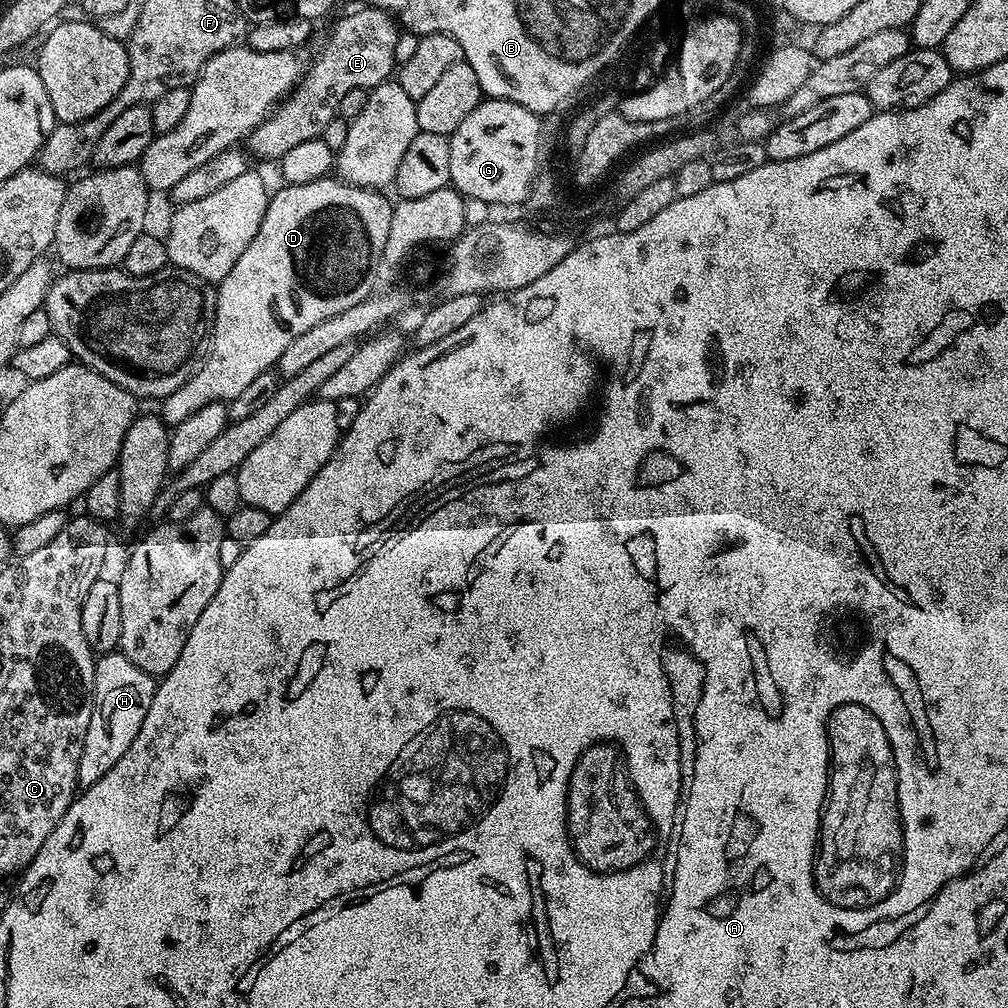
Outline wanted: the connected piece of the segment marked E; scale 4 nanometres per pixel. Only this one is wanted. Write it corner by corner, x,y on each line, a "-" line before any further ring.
365,6
357,12
352,12
349,16
338,21
332,28
332,33
328,36
328,41
324,44
324,49
316,56
313,64
307,65
304,77
299,84
292,89
290,95
281,100
280,107
264,119
246,139
247,151
253,157
260,160
279,161
282,154
287,154
293,146
298,146
302,142
310,142
323,137
326,126
330,126
332,120
337,119
340,111
340,103
344,95
355,88
367,88
369,90
377,88
385,80
393,75
397,67
394,58
394,45
398,43
401,29
391,12
385,12
382,8

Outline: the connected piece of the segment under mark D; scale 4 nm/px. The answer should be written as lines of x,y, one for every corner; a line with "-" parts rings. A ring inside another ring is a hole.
339,178
306,182
306,186
284,184
277,192
275,189
271,193
266,206
266,214
262,218
262,226
258,226
258,234
254,234
254,242
250,242
250,246
246,246
242,258
238,258
238,262
234,262
234,270
230,270
230,274
226,274
226,278
220,281
215,289
216,316
212,322
210,347
207,349
202,363
180,388
174,390
169,396
165,396
159,405
161,408
158,409
158,412
165,424
169,426
181,424
186,418
190,418
190,414
194,414
194,410
202,410
202,406
230,402
234,398
238,398
238,394
242,394
242,390
246,390
246,386
250,386
250,382
254,382
254,378
258,378
258,374
275,369
279,365
286,346
290,346
290,342
294,342
294,338
298,338
298,334
306,334
306,330
310,330
310,326
318,326
318,322
326,322
326,318
330,318
334,314
342,314
346,310
350,310
350,306
358,306
358,302
362,302
377,291
376,279
380,276
380,264
382,265
384,260
386,238
390,238
390,218
394,207
393,201
388,201
384,195
383,191
374,188
356,188

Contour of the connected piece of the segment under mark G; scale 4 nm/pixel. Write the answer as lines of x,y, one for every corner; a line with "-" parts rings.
481,99
466,122
451,134
451,187
469,201
523,205
531,194
528,176
532,176
532,160
536,160
536,143
538,130
530,110
509,100

